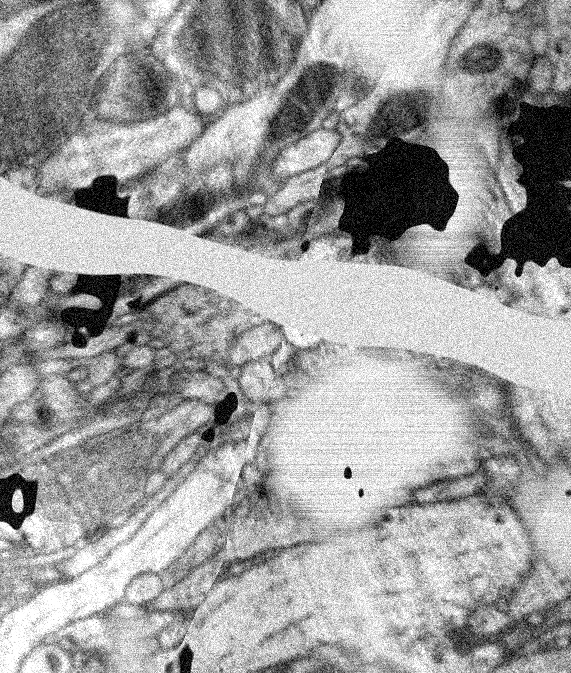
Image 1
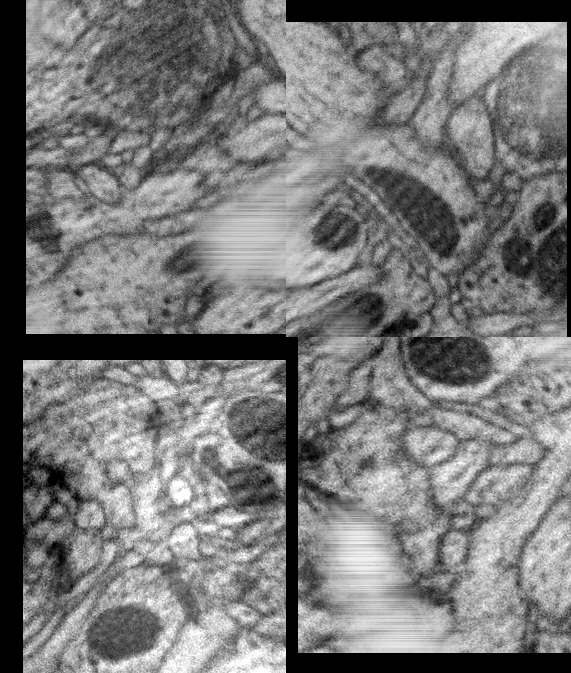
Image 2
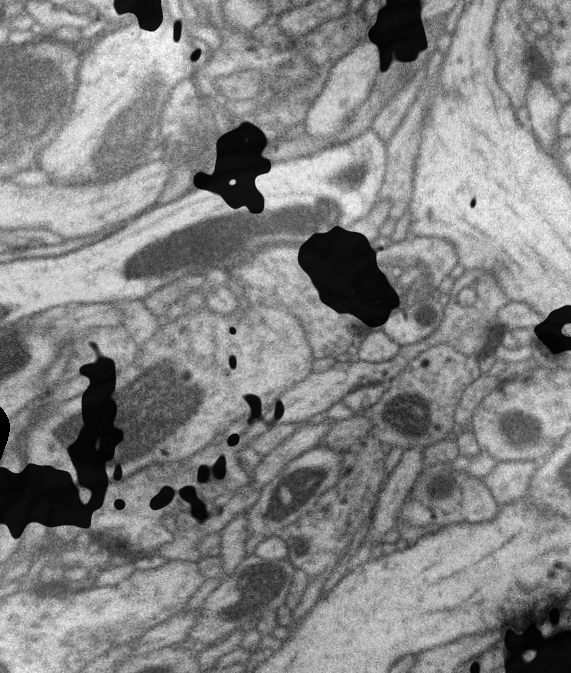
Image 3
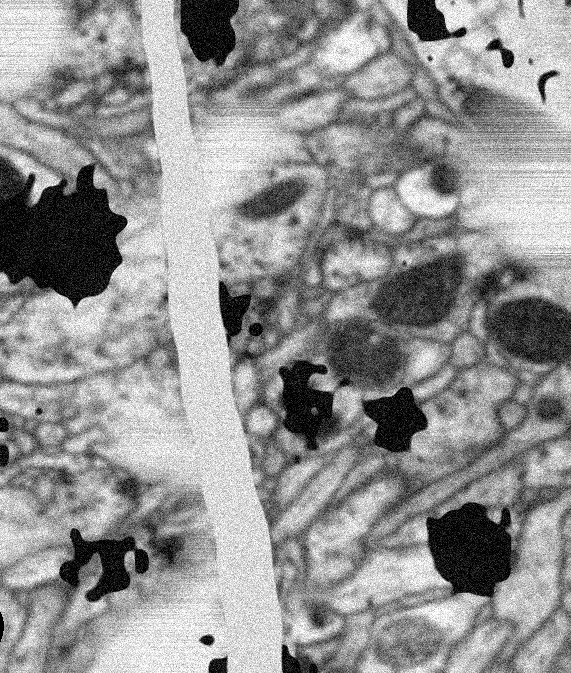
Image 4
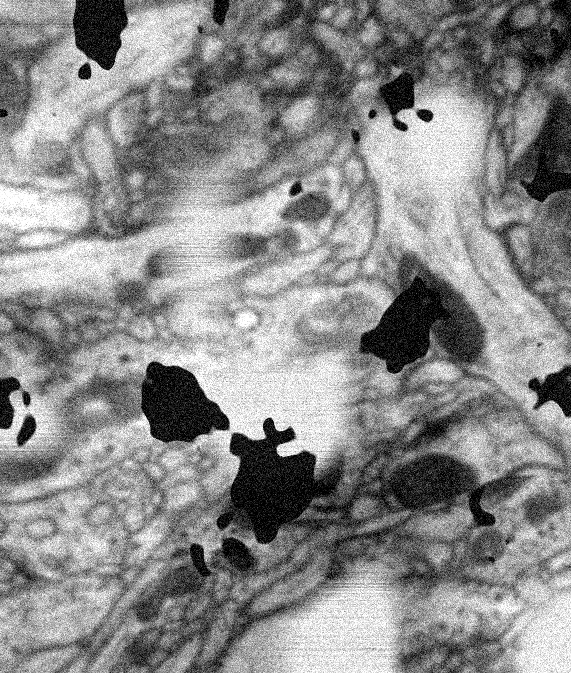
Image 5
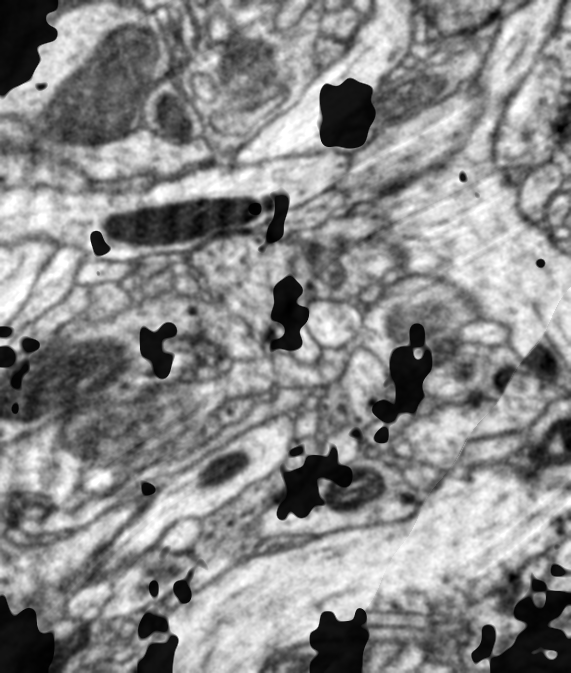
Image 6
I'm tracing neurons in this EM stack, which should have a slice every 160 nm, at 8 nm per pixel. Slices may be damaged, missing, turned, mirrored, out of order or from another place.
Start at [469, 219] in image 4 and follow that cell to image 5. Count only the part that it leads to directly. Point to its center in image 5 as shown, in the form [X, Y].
[435, 370]

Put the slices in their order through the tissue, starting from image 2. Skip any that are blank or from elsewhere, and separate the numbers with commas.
2, 4, 5, 3, 6, 1

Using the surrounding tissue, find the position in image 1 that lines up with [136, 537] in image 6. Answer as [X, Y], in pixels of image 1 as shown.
[104, 583]

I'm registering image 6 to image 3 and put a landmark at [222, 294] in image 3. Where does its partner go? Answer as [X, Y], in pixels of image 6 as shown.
[183, 269]

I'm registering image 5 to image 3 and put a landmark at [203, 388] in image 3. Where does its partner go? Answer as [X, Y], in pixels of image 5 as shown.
[123, 411]

